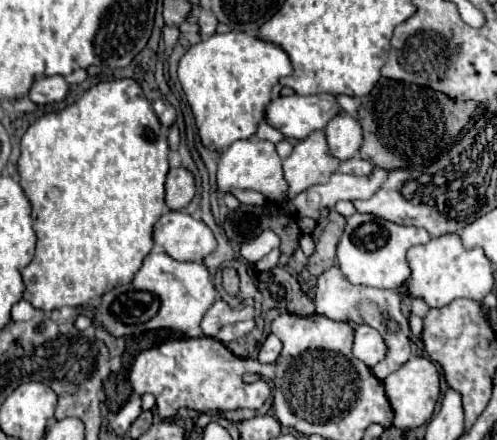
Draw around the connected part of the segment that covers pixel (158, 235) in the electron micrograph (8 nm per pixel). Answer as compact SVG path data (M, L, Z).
M165 211L153 229L153 241L179 261L201 261L215 249L211 229L189 213Z

